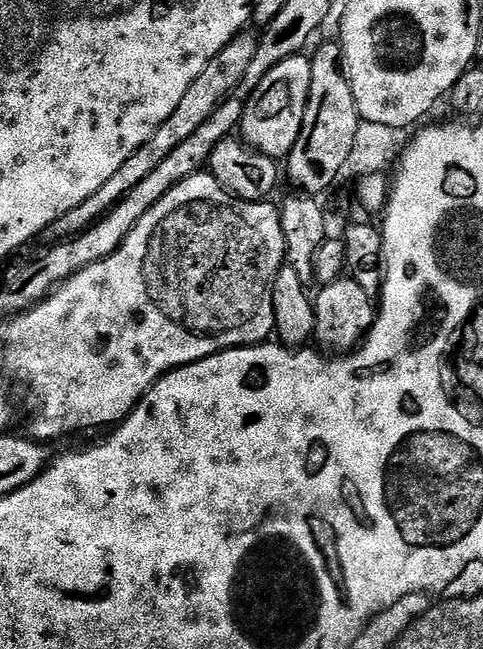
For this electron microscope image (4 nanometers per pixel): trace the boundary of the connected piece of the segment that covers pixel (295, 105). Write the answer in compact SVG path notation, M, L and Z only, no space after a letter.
M301 54L286 58L286 62L278 62L278 66L274 66L274 70L270 70L266 78L258 82L245 103L244 117L238 129L248 147L277 162L283 161L290 150L294 150L294 142L298 142L298 134L302 134L302 118L306 118L311 73L311 59Z

